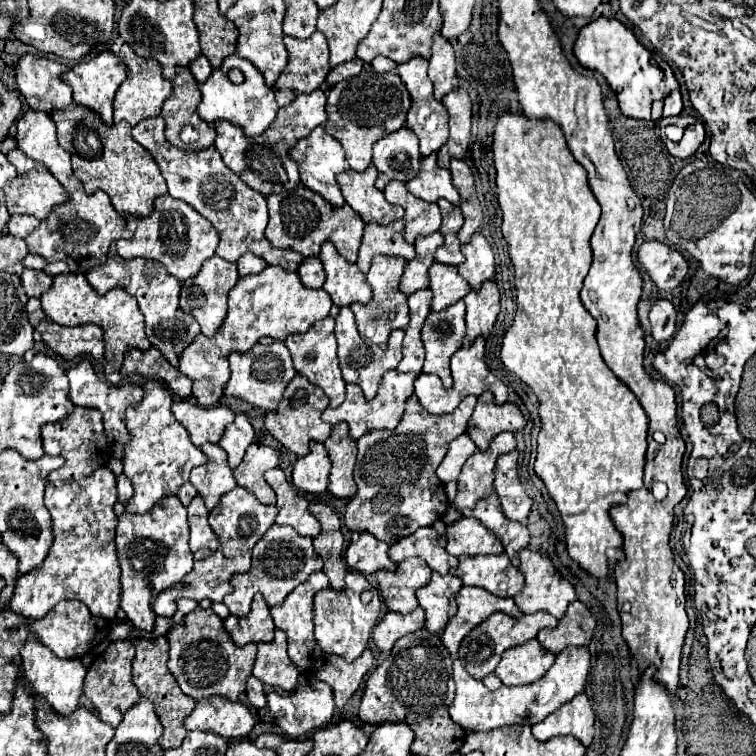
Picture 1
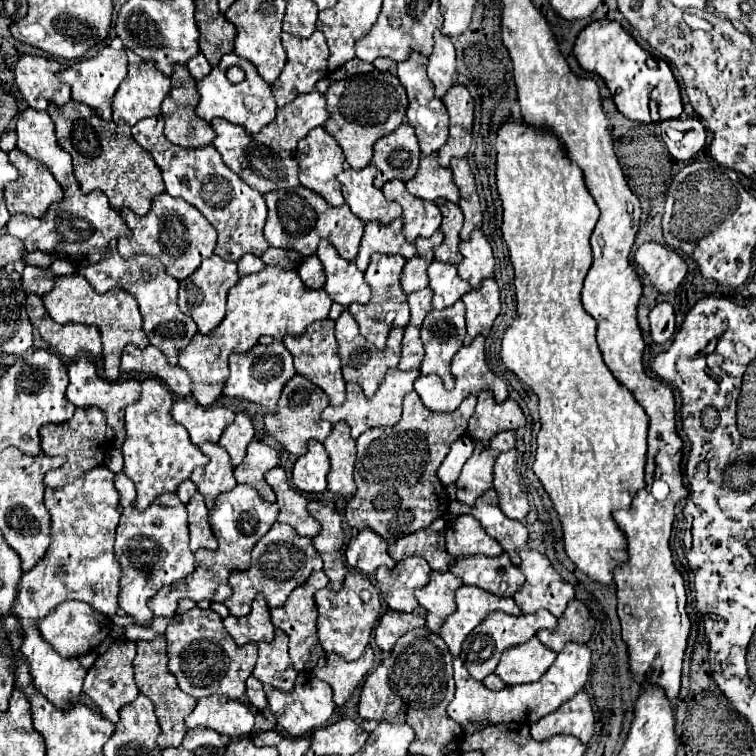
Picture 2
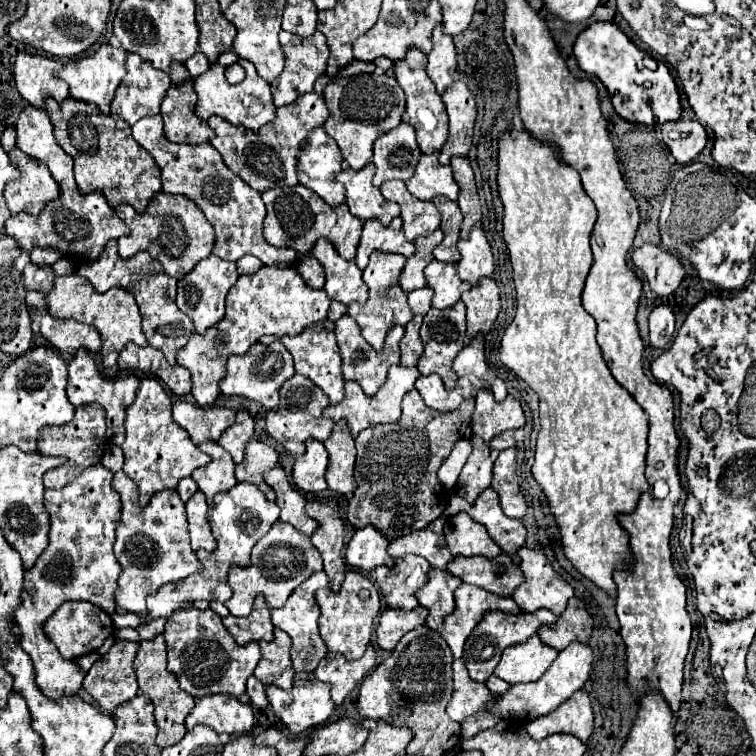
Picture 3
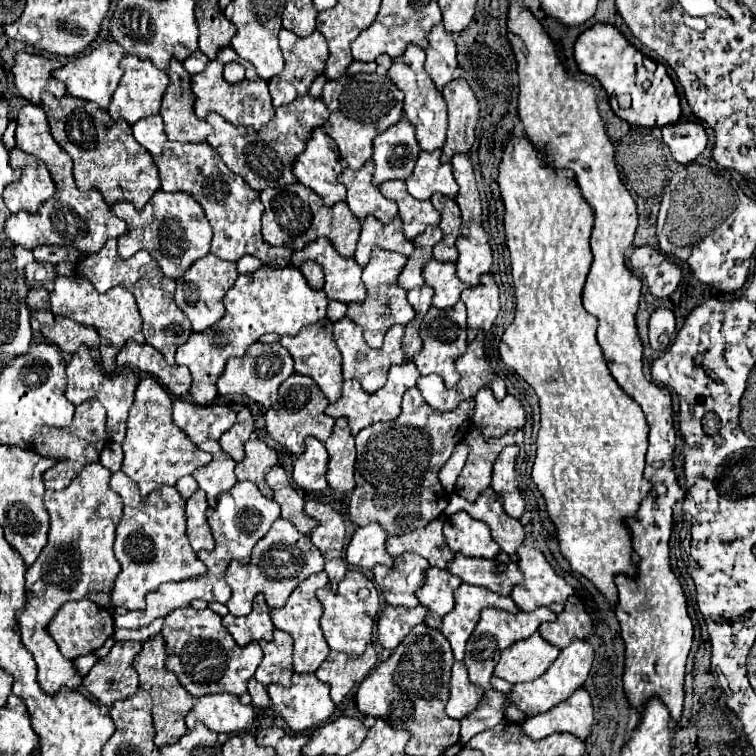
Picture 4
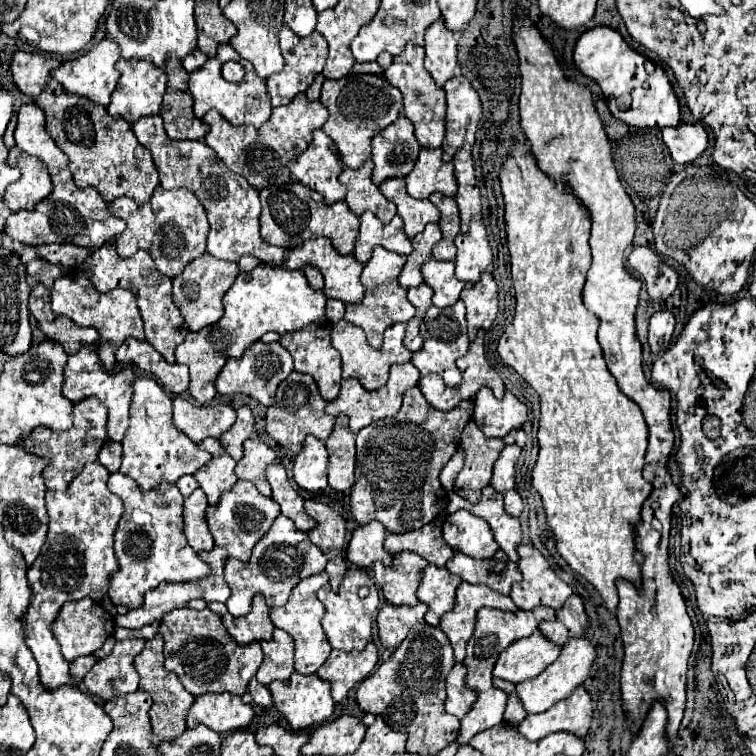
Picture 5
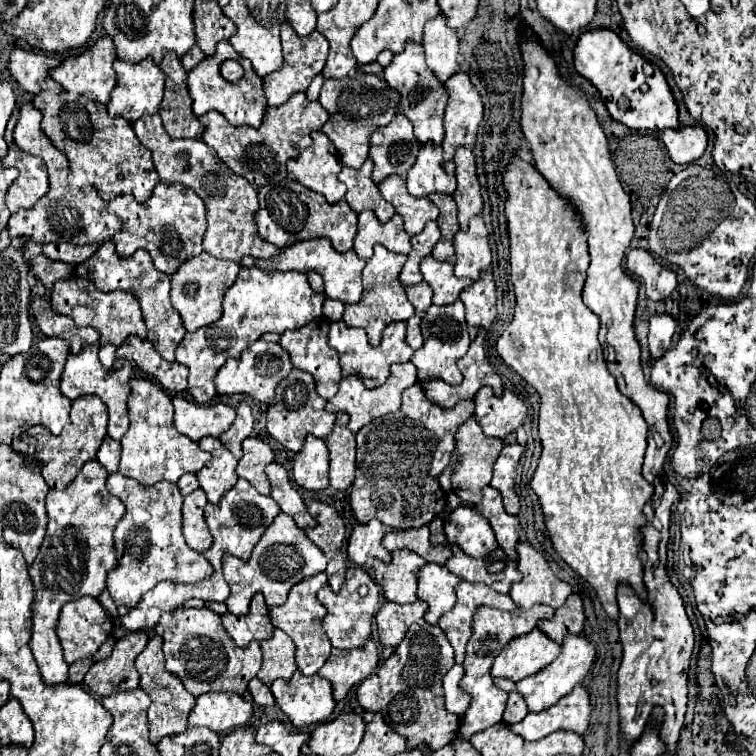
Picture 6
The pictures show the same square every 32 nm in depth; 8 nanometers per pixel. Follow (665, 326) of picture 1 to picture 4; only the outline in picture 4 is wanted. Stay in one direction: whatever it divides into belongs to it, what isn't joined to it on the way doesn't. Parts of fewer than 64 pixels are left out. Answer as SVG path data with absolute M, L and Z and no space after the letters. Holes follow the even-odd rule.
M658 308L652 316L650 316L650 346L656 352L664 352L670 346L672 334L676 330L675 316L666 310L666 308Z

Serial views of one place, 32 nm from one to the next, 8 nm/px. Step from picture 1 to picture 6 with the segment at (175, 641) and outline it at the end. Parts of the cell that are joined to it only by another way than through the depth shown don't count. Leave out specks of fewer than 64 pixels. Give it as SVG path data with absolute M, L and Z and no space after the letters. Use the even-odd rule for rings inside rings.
M178 608L174 612L166 612L162 614L154 632L164 638L166 668L174 672L182 680L184 688L194 696L212 690L244 694L248 682L258 674L262 666L260 644L252 642L244 648L236 646L234 640L226 634L220 616L208 608Z

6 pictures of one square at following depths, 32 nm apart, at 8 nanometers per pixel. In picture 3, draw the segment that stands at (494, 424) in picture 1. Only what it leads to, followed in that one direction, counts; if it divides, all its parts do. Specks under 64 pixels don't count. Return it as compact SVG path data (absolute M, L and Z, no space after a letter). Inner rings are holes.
M480 390L476 396L476 410L472 414L472 432L490 440L500 436L504 430L518 430L526 424L524 410L520 402L512 396L496 402L490 390Z

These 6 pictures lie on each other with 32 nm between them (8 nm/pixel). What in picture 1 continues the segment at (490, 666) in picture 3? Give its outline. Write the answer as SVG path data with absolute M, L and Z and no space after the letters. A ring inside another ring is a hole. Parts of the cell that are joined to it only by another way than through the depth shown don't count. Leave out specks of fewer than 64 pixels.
M496 612L496 614L488 616L488 620L484 620L482 624L478 624L462 640L458 658L464 662L464 666L466 666L466 670L470 672L472 678L482 680L486 674L494 672L494 668L498 666L500 656L502 656L504 650L508 650L512 646L520 646L520 644L536 638L538 630L542 630L542 628L556 628L556 624L558 624L558 620L552 614L548 614L548 612L536 612L536 614L528 614L528 616L520 616L520 618L512 618L508 614Z

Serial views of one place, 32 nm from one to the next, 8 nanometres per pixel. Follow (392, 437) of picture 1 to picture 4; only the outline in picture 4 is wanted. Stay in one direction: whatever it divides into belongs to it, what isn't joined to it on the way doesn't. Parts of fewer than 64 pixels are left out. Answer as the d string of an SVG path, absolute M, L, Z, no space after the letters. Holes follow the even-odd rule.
M410 388L396 420L360 430L356 434L356 488L350 496L350 520L358 526L376 520L388 534L404 534L438 518L448 506L438 472L466 434L472 410L474 402L464 402L450 412L438 412L426 404L418 388Z

